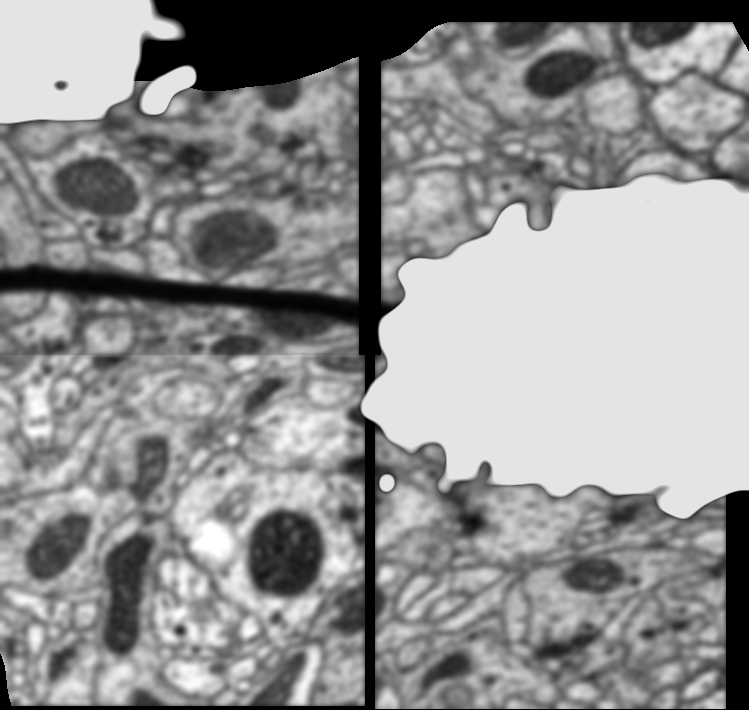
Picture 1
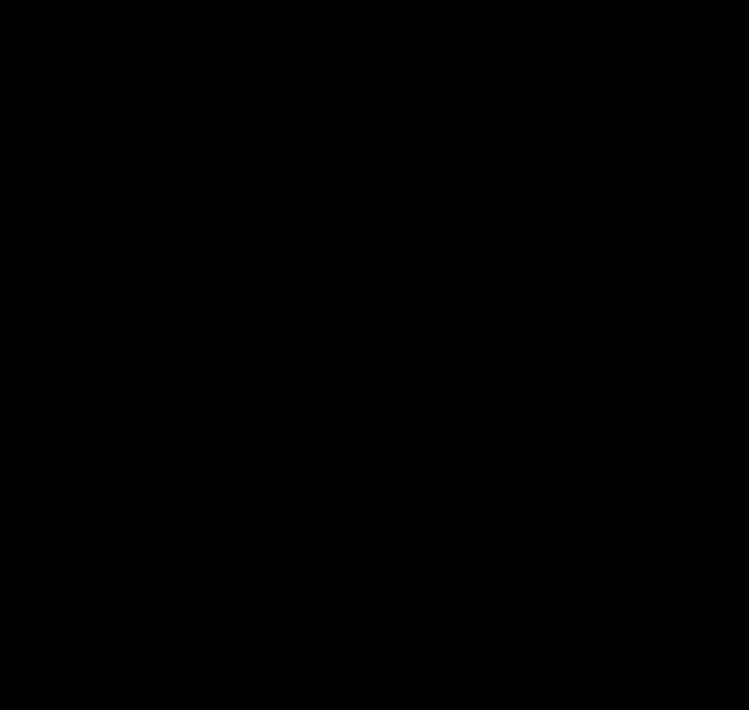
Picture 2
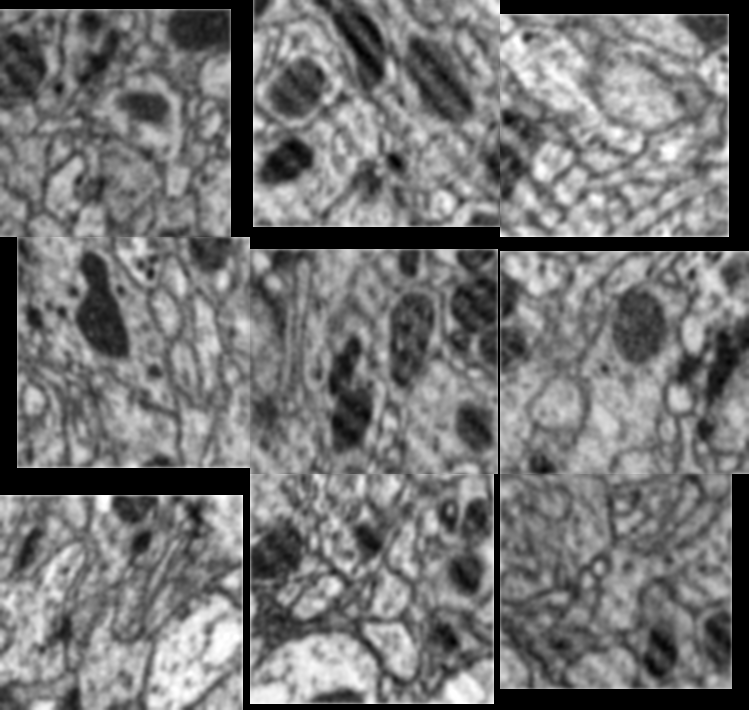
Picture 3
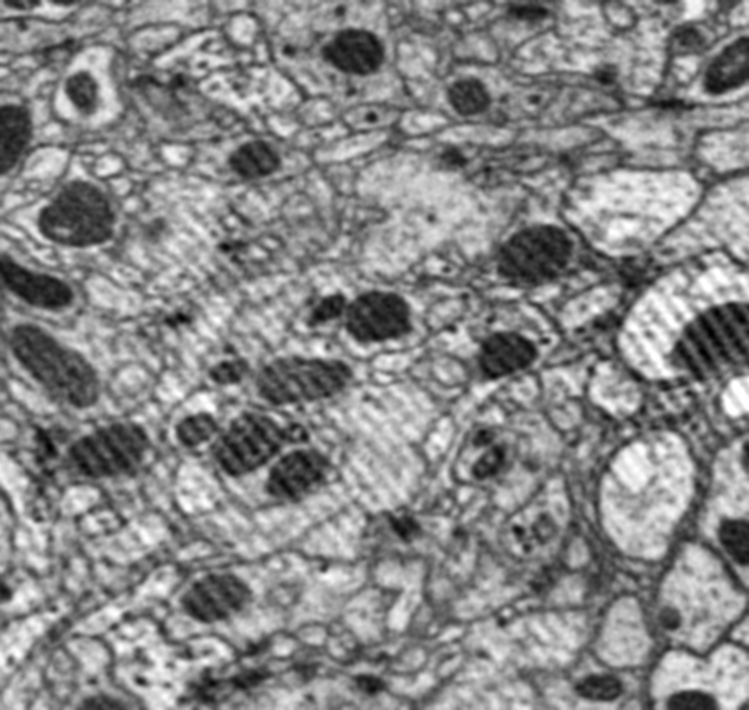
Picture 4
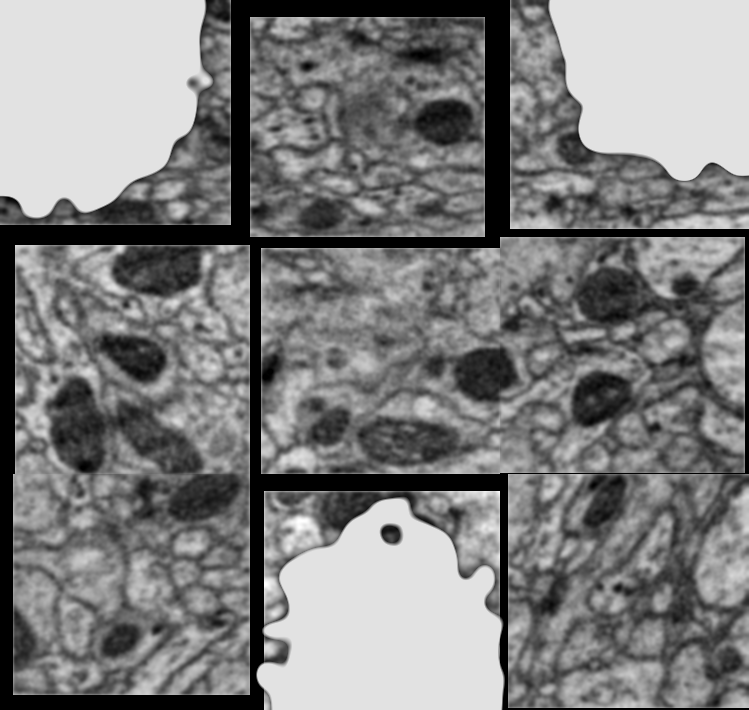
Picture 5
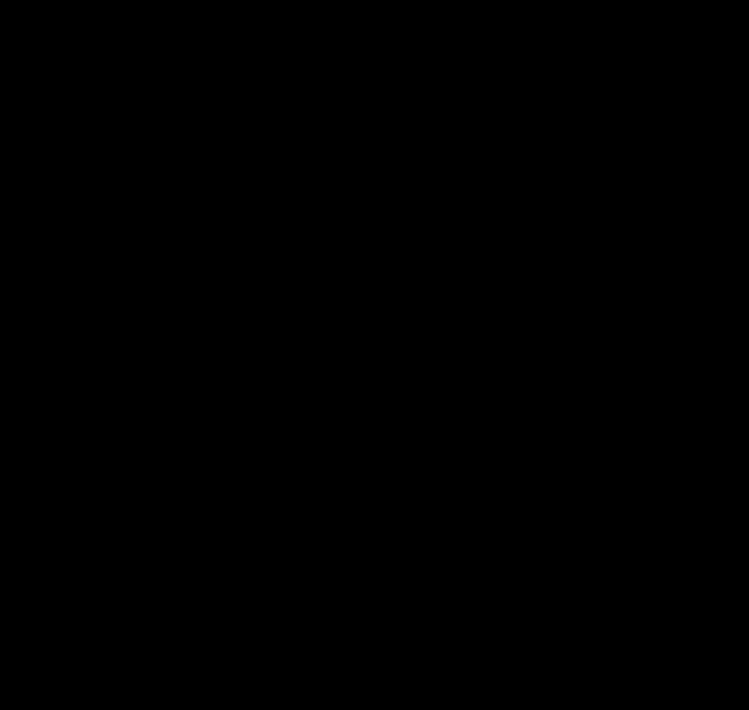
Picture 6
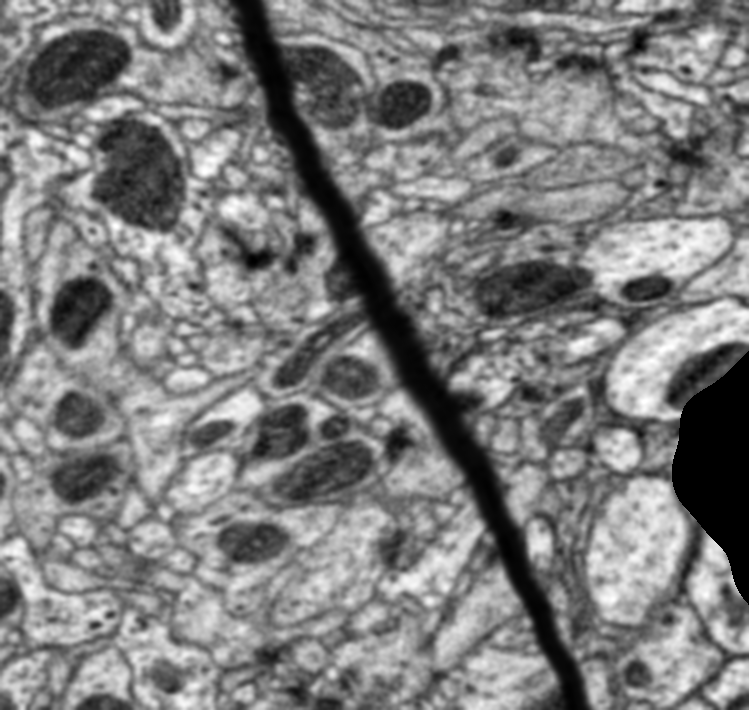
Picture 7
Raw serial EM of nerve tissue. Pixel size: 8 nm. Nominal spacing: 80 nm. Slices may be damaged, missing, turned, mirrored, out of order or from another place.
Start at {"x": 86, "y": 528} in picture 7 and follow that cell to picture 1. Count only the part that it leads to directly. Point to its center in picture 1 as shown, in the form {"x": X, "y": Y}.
{"x": 106, "y": 337}

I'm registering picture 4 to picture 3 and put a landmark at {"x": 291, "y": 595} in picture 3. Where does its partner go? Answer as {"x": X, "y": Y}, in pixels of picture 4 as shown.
{"x": 584, "y": 285}

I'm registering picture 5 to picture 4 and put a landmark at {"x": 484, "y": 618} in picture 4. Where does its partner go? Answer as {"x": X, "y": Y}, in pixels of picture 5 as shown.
{"x": 572, "y": 671}

